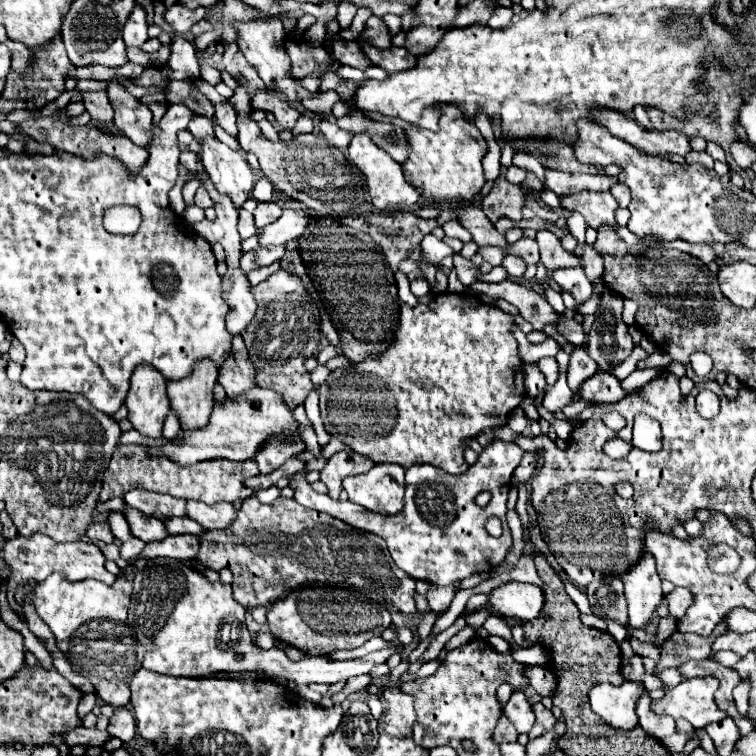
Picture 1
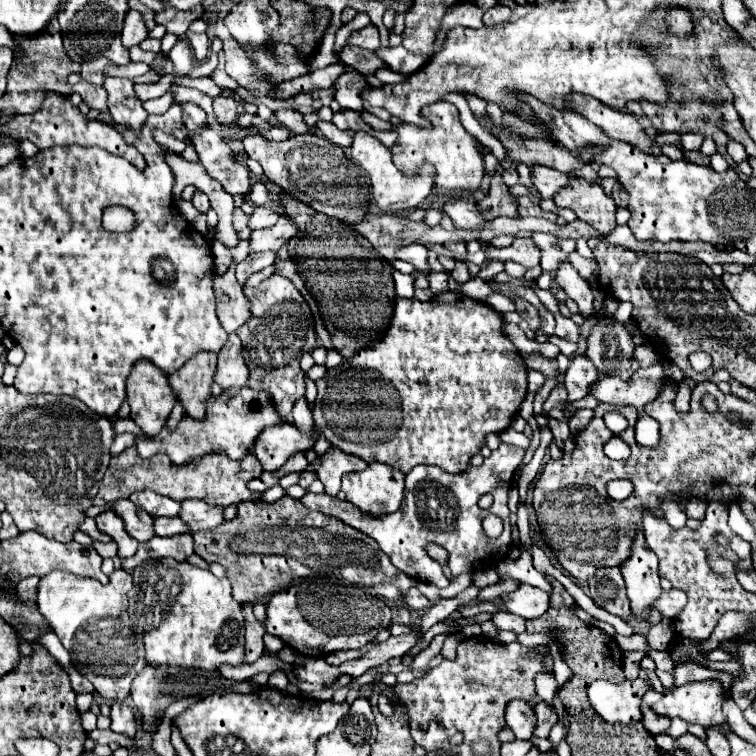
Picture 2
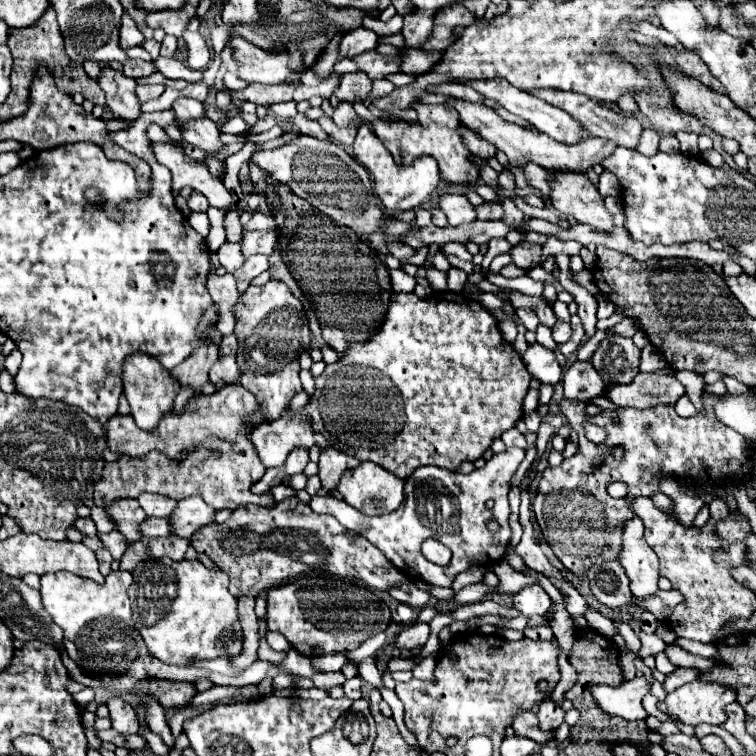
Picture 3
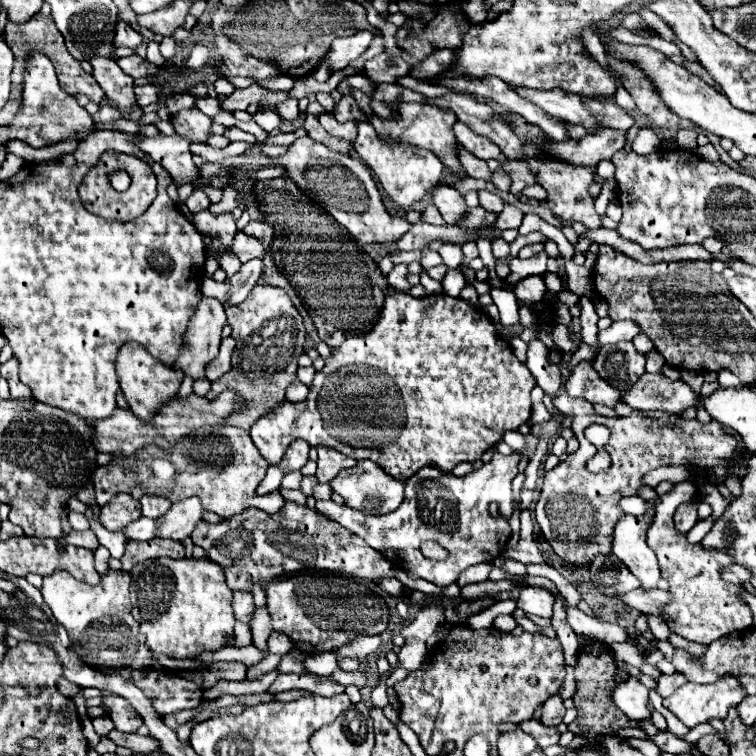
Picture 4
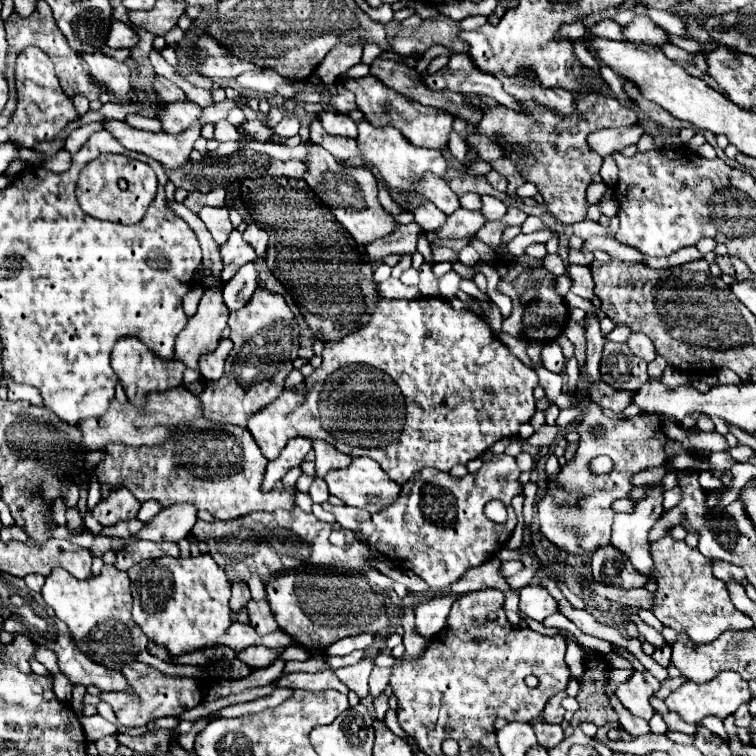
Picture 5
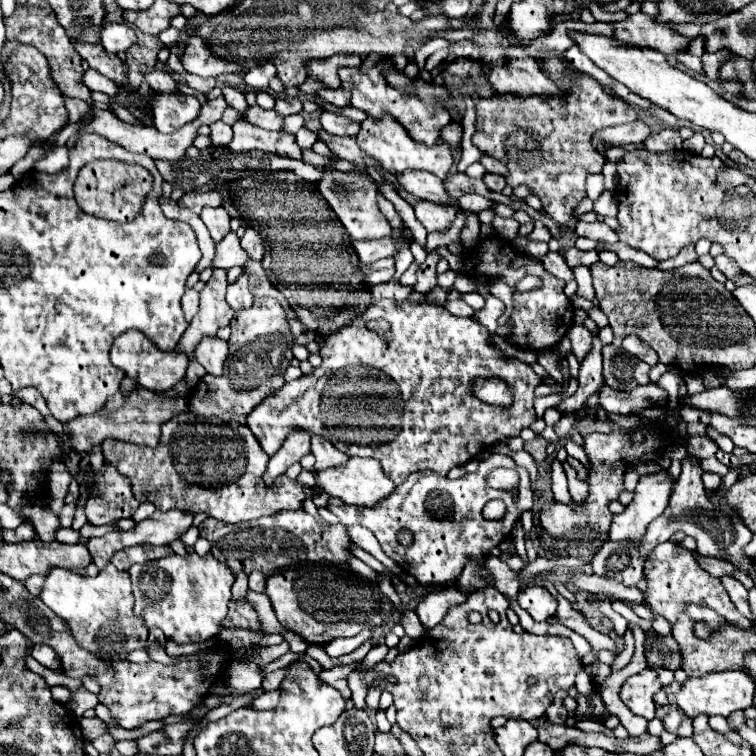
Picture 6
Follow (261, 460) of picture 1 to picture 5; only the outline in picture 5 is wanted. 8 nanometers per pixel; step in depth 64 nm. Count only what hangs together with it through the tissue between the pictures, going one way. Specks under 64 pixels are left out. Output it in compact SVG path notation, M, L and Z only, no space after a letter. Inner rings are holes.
M382 298L374 308L368 326L344 336L338 342L326 344L322 352L322 368L314 370L314 374L306 378L306 386L310 392L304 396L284 390L278 400L264 408L264 412L252 416L248 422L248 430L252 432L262 454L268 460L276 460L290 438L300 436L300 432L308 432L310 440L326 440L350 458L370 456L392 480L404 484L420 468L430 466L450 472L456 464L466 464L480 458L498 440L516 436L520 424L528 422L536 412L532 390L538 386L538 376L494 336L482 316L470 310L456 310L444 298ZM368 368L372 368L372 376L388 376L388 380L400 388L400 400L404 400L400 428L396 428L396 432L368 432L368 424L364 424L364 428L352 428L352 424L344 424L344 420L336 420L336 416L328 416L328 412L324 412L320 426L320 416L316 416L316 412L320 412L316 410L316 392L320 392L320 384L324 384L324 392L356 392L356 396L360 396L360 392L368 392Z

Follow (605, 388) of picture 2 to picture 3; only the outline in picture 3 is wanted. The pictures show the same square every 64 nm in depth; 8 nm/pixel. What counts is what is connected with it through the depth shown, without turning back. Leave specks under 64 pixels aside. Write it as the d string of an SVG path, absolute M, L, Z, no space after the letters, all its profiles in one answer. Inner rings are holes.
M658 370L654 374L636 374L630 384L608 384L604 398L622 406L622 408L652 408L656 404L674 406L676 400L684 394L684 386L666 372Z

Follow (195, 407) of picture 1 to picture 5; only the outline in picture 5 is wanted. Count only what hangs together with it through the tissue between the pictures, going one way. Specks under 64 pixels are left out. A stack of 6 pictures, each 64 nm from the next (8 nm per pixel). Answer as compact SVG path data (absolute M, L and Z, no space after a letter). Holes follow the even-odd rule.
M204 292L196 314L176 338L176 360L186 368L198 370L200 358L216 350L226 320L228 308L222 300L222 292Z

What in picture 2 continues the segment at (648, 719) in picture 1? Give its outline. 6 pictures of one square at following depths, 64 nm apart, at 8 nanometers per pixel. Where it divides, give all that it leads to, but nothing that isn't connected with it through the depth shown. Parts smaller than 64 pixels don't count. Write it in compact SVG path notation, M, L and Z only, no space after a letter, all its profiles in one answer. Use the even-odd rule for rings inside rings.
M642 704L642 724L644 724L644 728L646 728L652 736L658 736L658 734L666 734L666 732L668 732L668 728L670 728L670 718L658 716L658 714L654 714L646 704Z

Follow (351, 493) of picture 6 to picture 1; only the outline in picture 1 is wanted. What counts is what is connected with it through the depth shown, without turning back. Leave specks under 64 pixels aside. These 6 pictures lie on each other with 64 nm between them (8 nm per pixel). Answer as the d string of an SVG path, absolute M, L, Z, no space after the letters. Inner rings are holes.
M376 464L366 474L344 478L342 486L352 502L394 516L404 510L404 472L398 464Z

